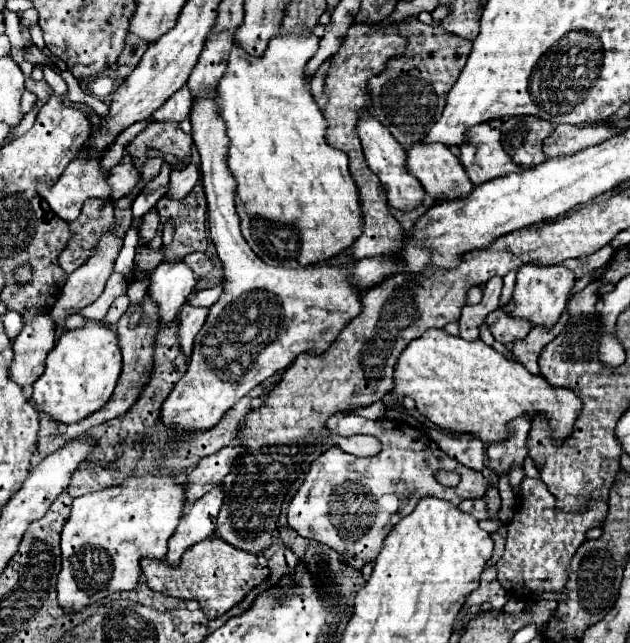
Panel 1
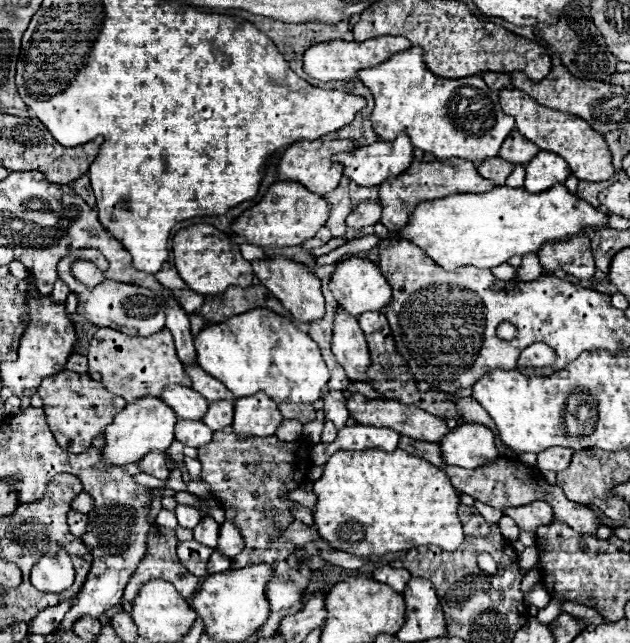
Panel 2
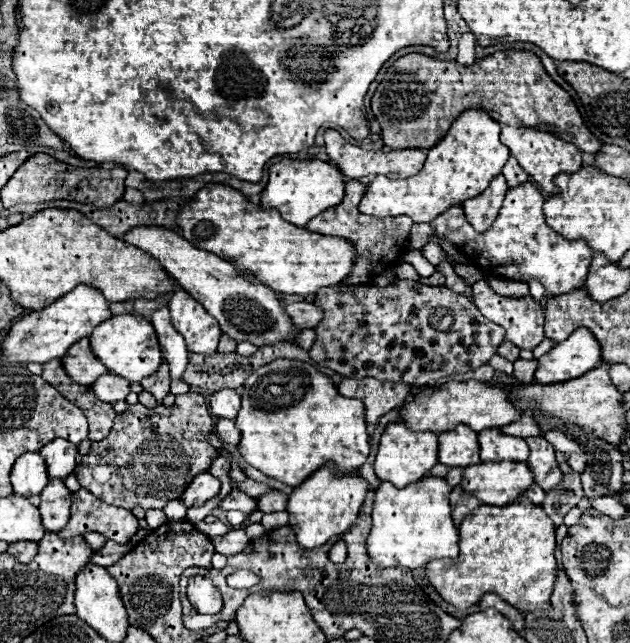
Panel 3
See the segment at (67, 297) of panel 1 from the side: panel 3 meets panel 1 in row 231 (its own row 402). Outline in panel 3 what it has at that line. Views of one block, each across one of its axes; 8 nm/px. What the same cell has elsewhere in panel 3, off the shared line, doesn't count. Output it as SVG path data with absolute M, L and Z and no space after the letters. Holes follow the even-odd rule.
M112 374L98 378L98 382L94 382L92 388L102 402L110 402L110 404L118 400L126 400L126 396L130 394L130 382L126 382L126 378L118 378Z

